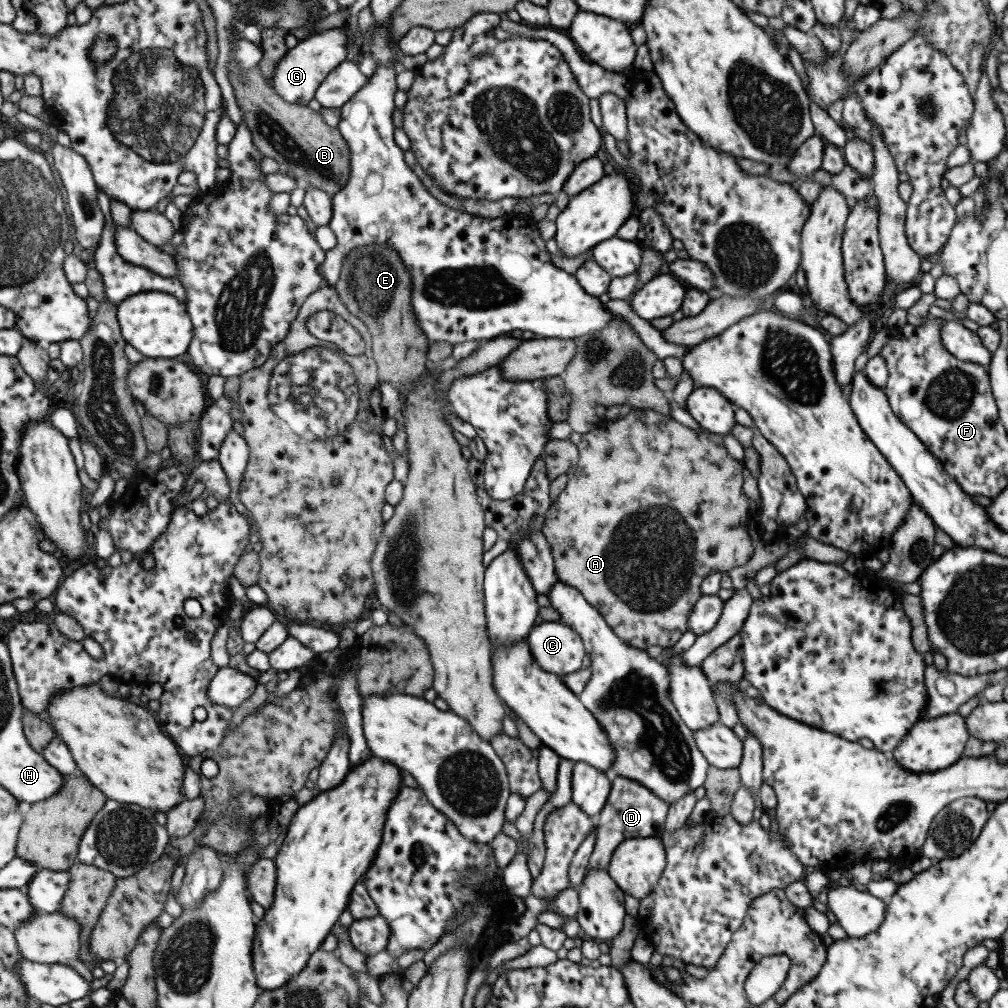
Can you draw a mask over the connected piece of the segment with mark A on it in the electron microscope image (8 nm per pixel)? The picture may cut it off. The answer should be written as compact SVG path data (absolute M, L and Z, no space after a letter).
M632 408L629 414L622 418L618 418L612 421L602 421L597 426L592 428L592 431L582 435L582 440L580 444L576 446L579 450L578 454L578 465L577 470L574 474L574 478L568 480L567 485L562 490L560 495L558 495L558 499L552 500L554 502L551 503L550 508L548 509L546 518L544 519L544 524L540 530L548 540L550 544L550 548L553 554L553 559L555 562L555 571L558 574L558 580L560 582L566 583L570 586L573 586L575 589L578 589L583 597L595 608L599 610L599 613L605 618L605 621L608 623L608 626L614 631L614 634L617 634L623 641L625 641L628 646L633 646L637 649L645 649L648 650L652 646L661 646L664 650L667 647L674 646L680 637L689 630L688 628L688 619L690 610L697 603L698 595L701 590L702 581L710 574L714 572L718 573L728 573L732 568L736 568L736 566L742 566L746 564L750 560L750 557L753 555L754 547L753 542L751 541L751 537L749 536L748 526L746 524L748 519L748 498L746 494L742 490L742 484L744 484L744 479L742 477L742 469L743 462L738 462L738 460L734 460L728 451L726 451L726 447L724 447L724 442L722 436L713 436L708 434L706 431L703 432L695 432L692 428L688 428L688 426L684 426L684 424L679 424L674 420L671 416L666 416L664 414L654 412L651 409L642 409L642 408Z

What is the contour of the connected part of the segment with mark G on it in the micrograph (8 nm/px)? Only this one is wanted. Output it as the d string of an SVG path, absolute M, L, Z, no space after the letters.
M334 27L311 34L299 41L295 48L288 53L280 62L276 63L275 75L273 76L273 88L286 101L299 105L306 105L315 98L317 86L326 78L329 72L338 67L346 60L346 41L348 35L340 27Z

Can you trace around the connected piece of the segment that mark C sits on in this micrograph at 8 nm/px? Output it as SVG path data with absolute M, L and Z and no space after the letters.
M543 621L534 625L526 640L535 662L552 675L577 672L586 658L581 636L559 621Z

